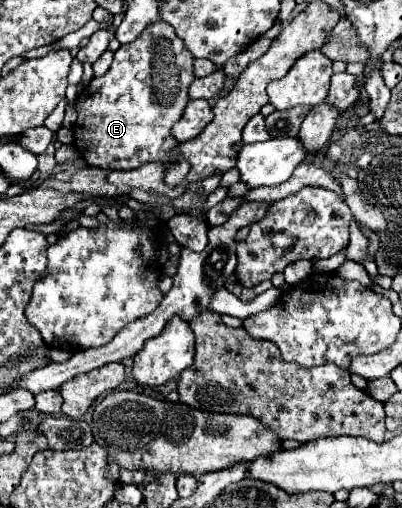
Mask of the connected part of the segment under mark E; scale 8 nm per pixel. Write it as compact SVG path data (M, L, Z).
M155 21L147 27L133 43L121 45L115 51L111 69L101 75L93 77L91 83L77 95L75 109L77 121L73 125L75 133L75 147L79 155L85 159L87 165L101 167L101 169L135 169L147 161L161 159L161 155L169 155L169 151L177 145L171 137L171 127L183 115L183 109L189 101L187 89L193 77L193 57L185 49L183 41L175 35L173 27L165 21Z

